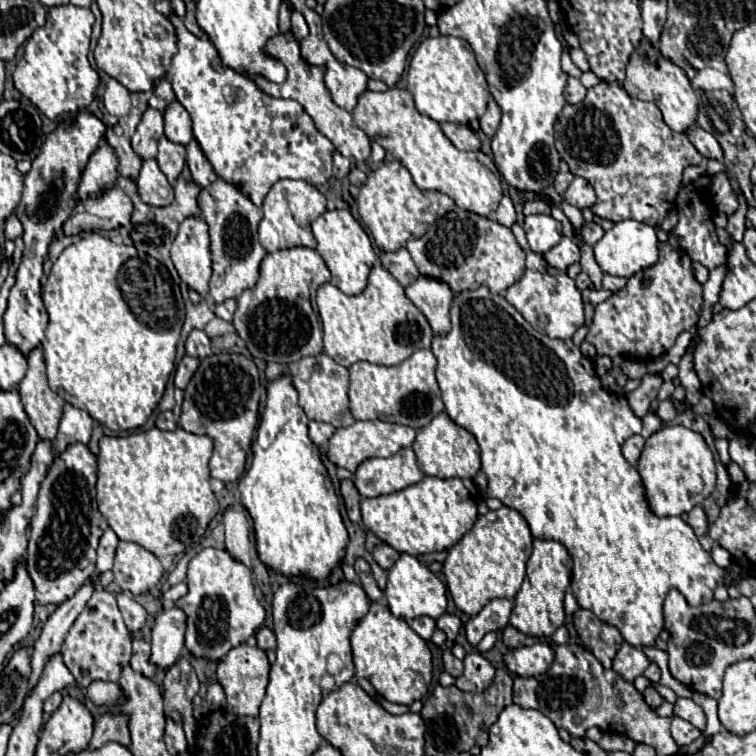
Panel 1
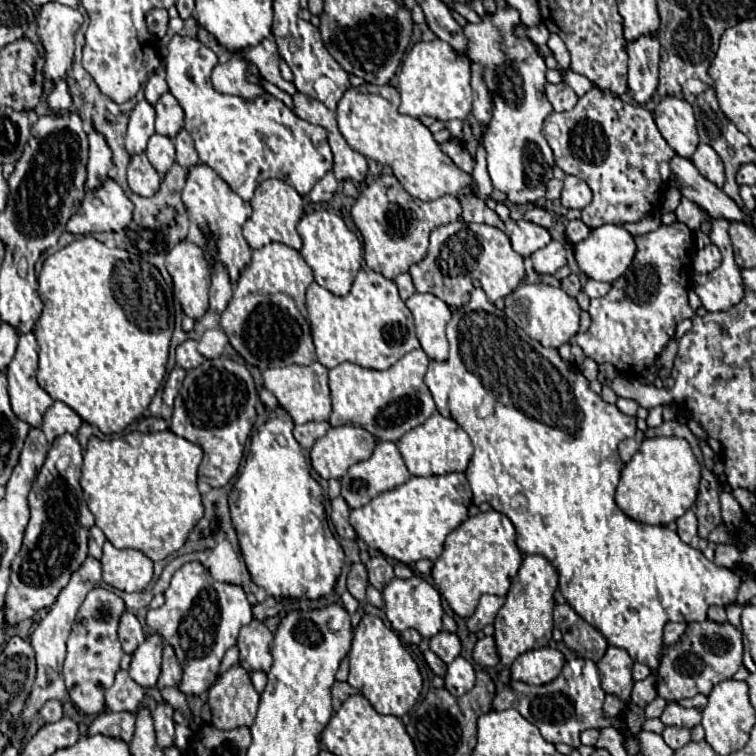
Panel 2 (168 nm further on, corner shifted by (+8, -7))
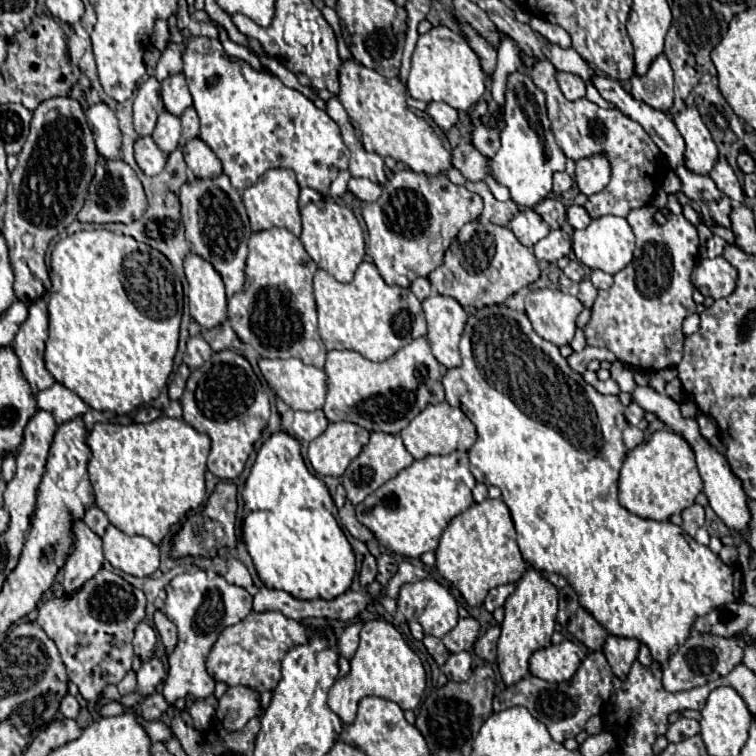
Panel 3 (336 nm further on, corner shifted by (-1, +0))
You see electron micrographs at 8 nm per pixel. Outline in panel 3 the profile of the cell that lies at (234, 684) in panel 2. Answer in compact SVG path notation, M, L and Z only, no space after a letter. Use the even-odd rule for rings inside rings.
M245 686L227 688L217 704L217 718L227 732L241 730L249 718L261 714L263 712L259 708L259 694Z

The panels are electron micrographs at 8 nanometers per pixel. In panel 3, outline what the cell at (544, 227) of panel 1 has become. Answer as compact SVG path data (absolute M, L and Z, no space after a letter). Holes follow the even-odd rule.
M531 208L517 212L509 222L509 228L523 246L533 246L537 240L545 238L551 230L549 224Z

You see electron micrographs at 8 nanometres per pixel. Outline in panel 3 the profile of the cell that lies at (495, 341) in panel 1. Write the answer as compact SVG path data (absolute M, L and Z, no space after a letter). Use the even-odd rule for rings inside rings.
M487 306L477 310L475 314L469 316L465 332L461 336L461 358L463 358L463 366L459 368L451 368L445 372L443 376L443 386L445 386L445 394L447 394L447 402L451 406L461 408L467 418L475 424L477 428L477 440L475 444L469 448L469 470L475 476L477 482L483 482L487 486L497 486L503 492L503 502L507 504L513 524L515 524L515 532L517 532L517 544L519 550L523 554L523 560L527 564L531 564L535 570L545 572L545 574L561 574L577 592L579 602L585 610L589 610L593 614L593 618L597 618L597 622L601 622L601 626L615 636L623 636L623 638L635 638L639 642L643 642L645 646L649 646L653 658L661 664L665 664L681 644L685 644L691 636L691 626L699 616L709 614L713 608L723 606L727 602L733 602L735 598L739 598L741 594L741 584L743 584L743 574L733 568L727 566L717 554L713 554L707 546L697 544L689 534L685 534L685 530L681 530L681 526L671 524L669 520L665 522L655 522L655 520L643 520L635 514L631 514L629 510L625 510L619 500L617 500L617 480L619 480L619 470L623 464L623 458L627 454L627 448L623 444L623 428L627 426L627 420L623 420L625 414L625 406L619 402L617 396L603 396L599 394L593 386L585 384L583 376L573 372L567 364L567 360L559 354L559 348L547 340L543 340L531 326L529 318L525 314L519 312L511 312L507 306Z

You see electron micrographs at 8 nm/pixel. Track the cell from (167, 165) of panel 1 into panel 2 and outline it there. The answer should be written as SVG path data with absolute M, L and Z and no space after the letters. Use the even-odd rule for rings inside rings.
M158 133L152 135L150 141L148 141L146 157L148 157L148 161L152 163L152 167L160 175L166 175L168 169L176 161L176 151L174 151L174 145L172 145L172 139L164 137L164 135L158 135Z

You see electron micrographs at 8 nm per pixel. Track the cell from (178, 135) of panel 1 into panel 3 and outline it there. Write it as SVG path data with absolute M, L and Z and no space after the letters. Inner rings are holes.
M179 72L179 74L171 74L171 76L167 76L161 84L163 84L161 98L163 98L165 108L167 108L171 114L181 116L183 110L193 104L185 76L183 76L181 72Z

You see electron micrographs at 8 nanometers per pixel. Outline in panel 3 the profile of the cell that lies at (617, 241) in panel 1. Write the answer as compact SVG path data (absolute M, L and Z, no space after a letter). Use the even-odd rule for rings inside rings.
M617 216L595 218L595 220L591 220L591 224L587 228L575 230L575 234L573 234L573 252L575 252L577 260L581 264L589 266L591 270L599 268L607 274L617 274L633 260L633 246L635 246L635 238L633 238L631 226L627 224L625 218L617 218Z

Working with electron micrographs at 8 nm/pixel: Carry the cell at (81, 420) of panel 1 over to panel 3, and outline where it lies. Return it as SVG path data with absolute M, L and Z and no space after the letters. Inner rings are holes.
M55 382L53 386L37 392L35 400L37 400L37 406L41 410L47 410L47 412L53 414L57 424L69 422L77 416L83 416L89 410L89 406L75 392L67 390L59 382Z

